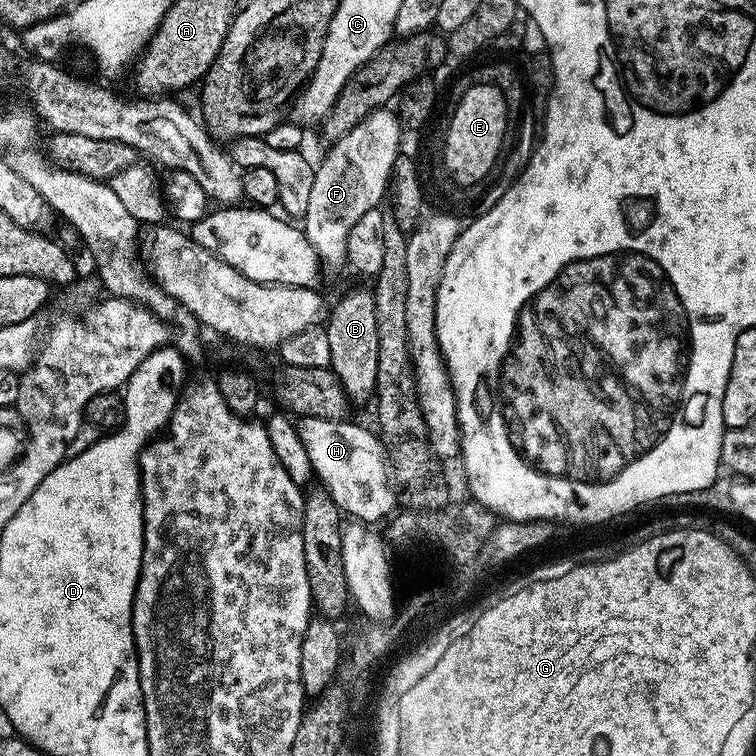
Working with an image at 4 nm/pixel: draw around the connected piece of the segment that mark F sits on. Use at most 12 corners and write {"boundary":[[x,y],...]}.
{"boundary":[[365,115],[315,169],[304,237],[345,267],[348,235],[380,208],[404,135]]}

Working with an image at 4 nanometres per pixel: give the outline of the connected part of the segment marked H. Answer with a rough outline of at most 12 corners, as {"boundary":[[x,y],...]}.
{"boundary":[[299,417],[315,479],[376,526],[398,508],[371,427]]}

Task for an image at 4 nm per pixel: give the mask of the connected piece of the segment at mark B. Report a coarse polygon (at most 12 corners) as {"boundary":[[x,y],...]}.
{"boundary":[[352,288],[326,316],[330,367],[353,405],[378,378],[374,298]]}

